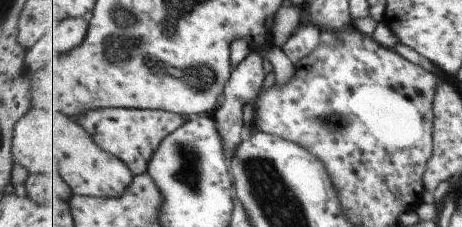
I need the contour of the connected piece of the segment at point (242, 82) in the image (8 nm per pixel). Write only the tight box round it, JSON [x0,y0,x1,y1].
[213,50,266,159]

